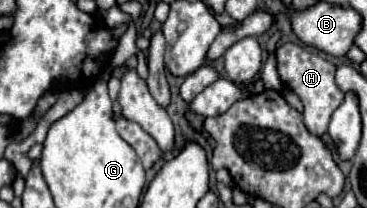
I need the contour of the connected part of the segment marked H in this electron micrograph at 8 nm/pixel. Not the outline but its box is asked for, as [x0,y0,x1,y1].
[275,42,343,136]

